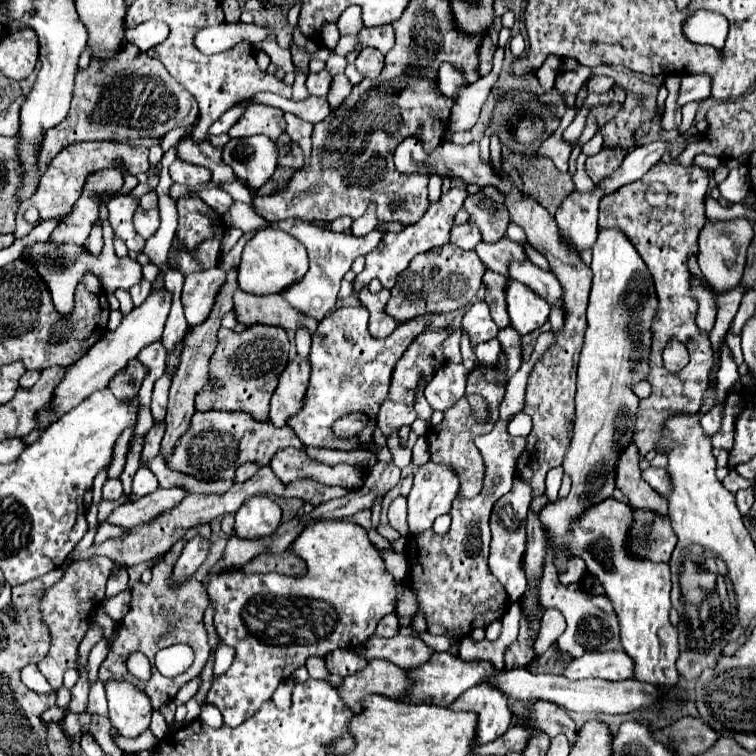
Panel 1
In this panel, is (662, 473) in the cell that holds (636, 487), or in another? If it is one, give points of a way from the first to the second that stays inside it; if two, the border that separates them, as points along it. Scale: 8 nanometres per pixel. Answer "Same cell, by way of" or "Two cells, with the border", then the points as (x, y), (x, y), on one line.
Two cells, with the border (641, 471), (642, 478), (646, 480), (646, 482), (650, 484), (650, 486), (654, 488), (656, 492), (658, 492), (658, 494), (667, 497)

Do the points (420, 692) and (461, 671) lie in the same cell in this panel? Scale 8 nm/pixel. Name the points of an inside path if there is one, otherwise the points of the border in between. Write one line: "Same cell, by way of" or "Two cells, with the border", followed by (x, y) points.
Same cell, by way of (440, 681)

